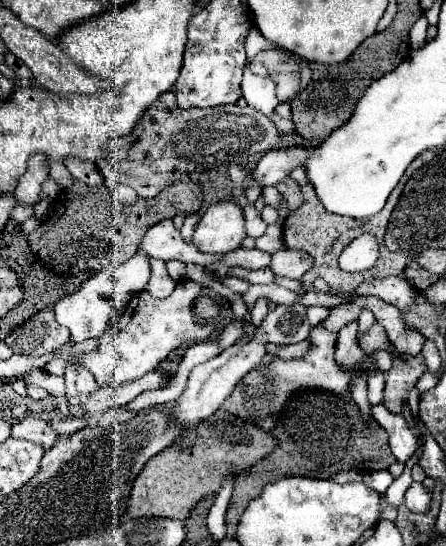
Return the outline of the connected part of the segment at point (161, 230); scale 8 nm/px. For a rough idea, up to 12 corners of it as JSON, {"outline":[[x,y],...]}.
{"outline":[[172,221],[150,227],[140,251],[204,268],[225,255],[200,253]]}

